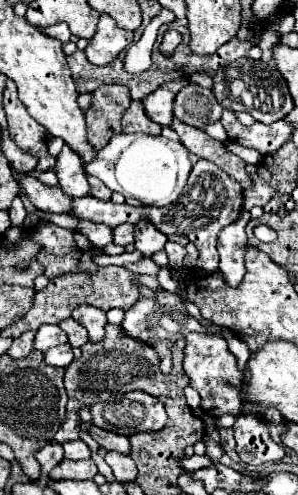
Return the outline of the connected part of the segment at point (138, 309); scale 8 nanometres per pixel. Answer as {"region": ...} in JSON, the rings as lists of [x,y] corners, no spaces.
{"region":[[[155,291],[155,299],[141,297],[133,307],[129,307],[129,309],[125,311],[125,319],[123,319],[121,327],[125,327],[125,333],[127,333],[127,335],[137,335],[137,339],[145,341],[145,343],[151,345],[151,347],[155,347],[159,341],[165,343],[165,345],[167,345],[167,341],[173,343],[175,339],[185,337],[185,335],[189,335],[191,331],[207,333],[207,335],[221,335],[221,337],[227,341],[229,351],[237,357],[239,369],[243,369],[245,363],[247,363],[247,359],[249,359],[249,349],[247,349],[247,345],[245,345],[243,341],[239,341],[239,339],[231,333],[231,329],[217,327],[217,325],[205,327],[205,325],[201,325],[195,317],[193,317],[193,321],[189,321],[189,313],[187,313],[187,309],[185,309],[183,299],[177,297],[177,295],[173,295],[173,293],[169,293],[169,291]]]}

